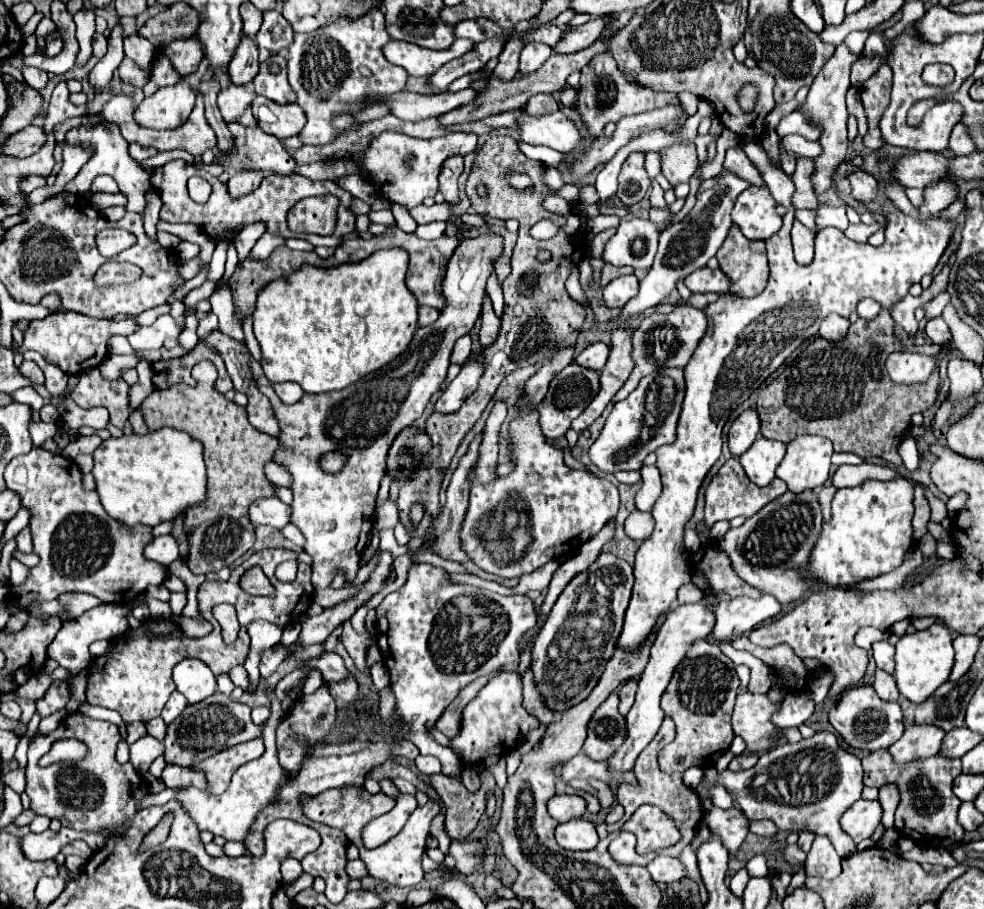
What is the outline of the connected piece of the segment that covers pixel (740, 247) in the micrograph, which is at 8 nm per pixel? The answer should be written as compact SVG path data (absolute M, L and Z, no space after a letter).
M731 226L727 240L717 252L717 260L725 276L731 278L731 294L751 298L765 289L769 269L764 241L751 241L737 226Z

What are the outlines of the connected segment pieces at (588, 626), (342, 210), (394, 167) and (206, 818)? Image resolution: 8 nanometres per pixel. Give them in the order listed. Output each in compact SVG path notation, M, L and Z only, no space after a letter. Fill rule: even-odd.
M603 552L587 572L577 574L561 592L531 648L533 684L549 710L565 712L591 694L591 688L595 688L599 676L605 670L605 664L615 652L617 638L623 628L623 616L631 598L631 588L633 568L619 556ZM591 572L601 576L603 580L619 582L611 584L609 590L603 580L589 580Z
M171 160L165 166L155 170L155 178L151 176L151 184L155 186L155 190L159 192L161 200L163 200L163 208L161 208L161 218L167 222L189 222L195 224L197 228L201 228L201 232L205 232L211 238L223 238L227 234L227 230L235 228L237 224L253 224L263 220L267 224L267 232L271 234L279 234L285 238L295 238L295 234L287 228L287 213L291 207L299 200L312 196L325 196L325 194L333 194L339 196L339 212L337 212L337 224L335 224L335 232L331 236L315 236L315 234L304 233L297 234L296 238L305 239L311 242L313 246L333 246L337 248L341 244L341 238L349 232L355 230L355 216L349 212L349 204L353 200L353 196L339 188L333 180L309 180L305 176L283 176L283 174L271 174L263 180L263 184L255 190L249 192L243 198L231 198L227 192L227 182L221 182L217 176L209 174L207 170L197 170L193 164L187 164L185 160ZM191 174L199 174L203 178L207 178L213 186L213 194L205 204L197 204L189 198L187 194L187 180L191 178Z
M389 130L373 138L371 144L363 152L357 152L353 158L359 166L359 176L369 180L381 198L397 202L405 208L413 208L413 206L419 206L423 198L435 196L439 192L437 176L441 172L443 162L455 154L465 156L473 152L475 146L477 146L475 134L457 132L457 134L433 138L433 140L421 140L421 138L411 138L411 136Z
M274 689L268 691L268 697L271 702L271 706L269 706L271 716L269 716L267 726L261 736L265 742L265 754L257 760L251 760L251 762L239 766L231 778L229 788L219 796L211 796L199 788L177 788L175 800L191 816L191 820L195 820L199 830L209 830L211 834L223 836L225 840L243 840L255 820L255 814L259 810L263 810L277 796L279 786L285 782L285 772L277 760L277 750L275 750L275 728L281 724L281 718L285 712L279 706Z

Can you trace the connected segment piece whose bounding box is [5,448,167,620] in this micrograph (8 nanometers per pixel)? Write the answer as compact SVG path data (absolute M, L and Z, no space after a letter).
M33 448L29 454L17 456L11 460L5 468L5 482L7 488L17 492L21 496L21 504L33 512L31 518L31 536L33 536L33 554L39 556L39 564L29 570L27 580L21 586L9 584L9 602L15 604L21 610L27 610L29 616L49 620L47 614L43 614L39 608L33 608L33 602L45 602L61 596L63 592L91 592L99 600L115 602L115 604L127 604L133 602L141 592L145 592L147 586L163 584L167 576L167 568L151 562L143 556L143 548L153 540L151 528L147 526L125 526L119 524L115 518L107 516L99 502L99 494L95 490L85 490L81 484L81 470L77 464L69 458L63 458L59 454L51 454L41 448Z

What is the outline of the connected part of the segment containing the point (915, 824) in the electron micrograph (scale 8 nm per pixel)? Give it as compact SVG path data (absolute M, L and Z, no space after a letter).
M877 750L863 760L863 784L881 788L885 784L895 784L899 788L899 806L895 812L895 830L901 836L913 838L915 842L929 842L939 838L939 848L951 842L963 840L963 826L957 822L959 798L953 794L951 784L961 774L961 760L935 754L931 758L913 760L907 764L897 764L887 750Z

